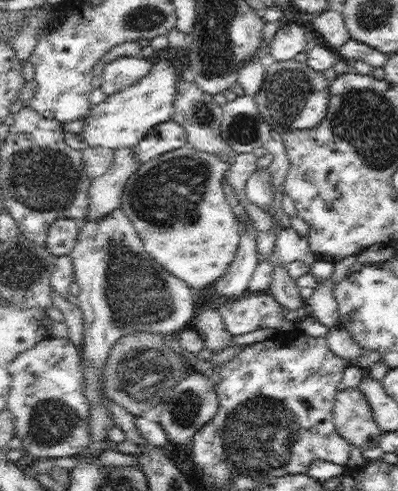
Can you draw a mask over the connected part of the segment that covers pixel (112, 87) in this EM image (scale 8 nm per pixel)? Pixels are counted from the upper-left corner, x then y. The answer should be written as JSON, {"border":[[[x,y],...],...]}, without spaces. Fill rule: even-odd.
{"border":[[[140,55],[122,56],[104,66],[101,74],[103,89],[108,96],[120,93],[148,77],[154,66]]]}

